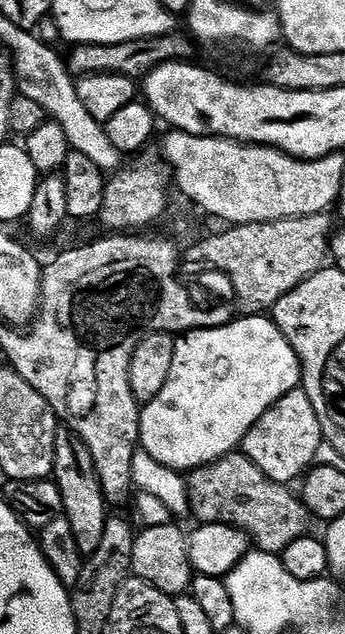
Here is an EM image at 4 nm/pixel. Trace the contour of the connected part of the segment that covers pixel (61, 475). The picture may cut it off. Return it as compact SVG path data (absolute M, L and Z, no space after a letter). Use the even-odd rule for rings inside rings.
M61 426L57 430L55 442L55 466L52 479L59 486L59 494L63 494L63 510L67 522L71 522L71 531L79 542L79 550L86 558L99 550L99 542L103 539L103 526L109 521L111 512L105 502L103 486L99 482L99 470L95 468L95 458L91 458L91 450L75 433Z

